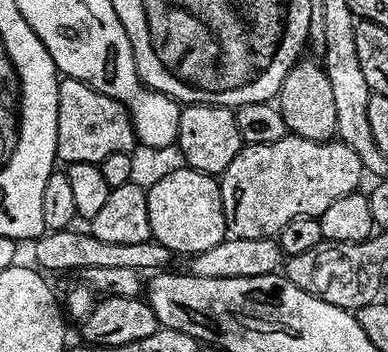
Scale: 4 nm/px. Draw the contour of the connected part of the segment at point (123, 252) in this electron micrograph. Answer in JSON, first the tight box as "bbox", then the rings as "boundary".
{"bbox":[35,228,174,272],"boundary":[[[77,228],[53,230],[45,232],[35,239],[36,262],[41,271],[72,270],[79,272],[82,268],[134,268],[141,272],[156,272],[168,268],[174,255],[170,248],[158,244],[154,240],[142,244],[106,244],[106,240],[98,240],[91,232],[84,234]]]}

